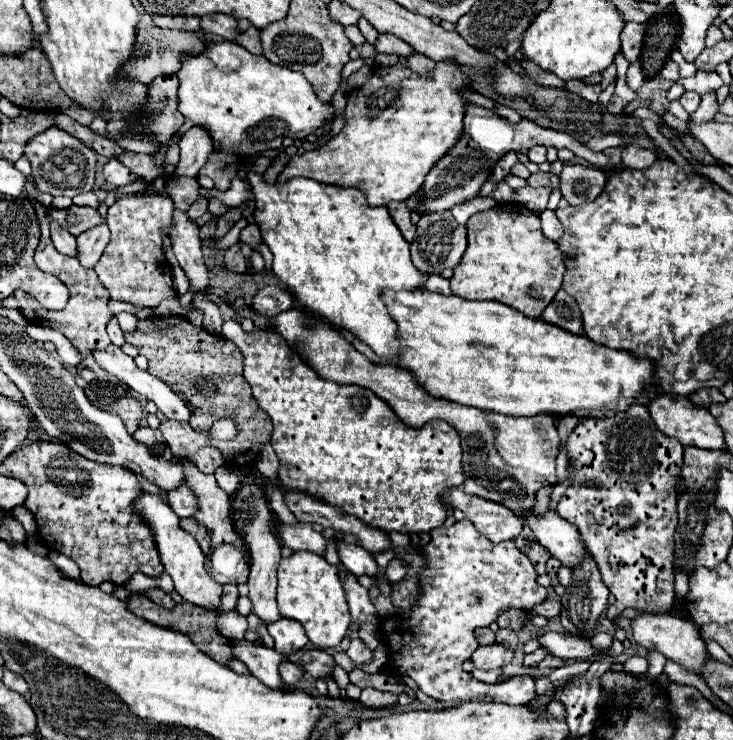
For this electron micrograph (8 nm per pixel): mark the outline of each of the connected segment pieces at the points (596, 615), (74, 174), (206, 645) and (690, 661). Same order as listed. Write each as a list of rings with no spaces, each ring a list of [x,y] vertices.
[[[583,554],[583,560],[579,562],[577,568],[573,568],[573,576],[571,576],[571,584],[565,588],[565,594],[561,596],[561,624],[569,634],[577,634],[577,636],[591,636],[597,620],[601,618],[601,614],[607,610],[607,596],[609,590],[601,580],[601,574],[597,570],[595,560],[587,554]]]
[[[49,128],[47,132],[41,132],[33,136],[23,150],[25,158],[31,164],[31,176],[41,192],[47,192],[51,196],[77,196],[81,192],[91,192],[95,184],[95,152],[75,140],[71,134]]]
[[[133,594],[131,600],[127,602],[127,606],[131,608],[133,614],[137,614],[137,616],[149,620],[149,622],[155,622],[155,624],[159,624],[159,626],[167,626],[167,628],[177,630],[177,632],[185,632],[185,634],[199,646],[199,650],[203,650],[203,652],[205,652],[207,656],[211,656],[213,660],[217,660],[217,662],[221,662],[221,664],[227,664],[227,662],[231,660],[231,642],[229,642],[227,638],[219,636],[219,632],[217,632],[217,628],[215,628],[215,618],[217,618],[217,614],[207,612],[207,610],[203,610],[203,608],[199,608],[199,606],[193,606],[193,604],[189,604],[189,602],[177,604],[173,610],[165,610],[165,608],[153,604],[149,598],[145,598],[145,596],[141,596],[141,594]]]
[[[641,614],[631,620],[631,630],[639,646],[647,650],[657,650],[665,658],[685,666],[691,672],[695,672],[695,668],[699,668],[699,664],[703,664],[703,660],[707,658],[707,648],[691,620],[683,620],[673,614]]]

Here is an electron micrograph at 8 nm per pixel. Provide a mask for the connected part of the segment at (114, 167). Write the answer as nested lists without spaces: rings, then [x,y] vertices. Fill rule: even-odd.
[[[113,158],[113,160],[109,160],[109,162],[105,164],[103,176],[105,176],[107,184],[111,184],[111,186],[115,186],[115,188],[127,186],[127,184],[131,184],[131,182],[137,180],[137,176],[135,176],[127,166],[123,166],[117,158]]]

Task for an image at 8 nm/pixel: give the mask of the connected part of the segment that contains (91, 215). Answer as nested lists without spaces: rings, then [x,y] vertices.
[[[71,206],[67,210],[51,210],[51,216],[65,228],[69,230],[73,236],[79,236],[81,232],[95,228],[103,222],[103,218],[99,216],[97,208],[91,206]]]

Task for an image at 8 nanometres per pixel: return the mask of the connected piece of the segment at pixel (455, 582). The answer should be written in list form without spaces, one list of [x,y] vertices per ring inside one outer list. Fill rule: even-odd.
[[[465,518],[453,526],[439,526],[431,532],[431,542],[421,550],[427,564],[419,572],[419,596],[405,618],[407,632],[413,638],[391,638],[389,618],[381,622],[383,640],[389,646],[389,676],[407,674],[427,696],[461,704],[467,700],[499,700],[503,704],[529,704],[535,698],[531,676],[513,676],[497,686],[483,684],[461,666],[479,648],[475,628],[489,626],[509,608],[527,610],[547,598],[547,590],[537,584],[537,572],[515,542],[493,544]],[[399,656],[399,658],[397,658]]]

